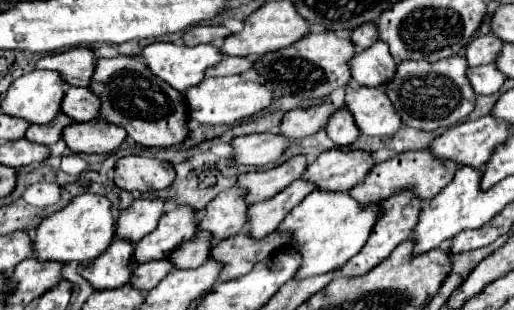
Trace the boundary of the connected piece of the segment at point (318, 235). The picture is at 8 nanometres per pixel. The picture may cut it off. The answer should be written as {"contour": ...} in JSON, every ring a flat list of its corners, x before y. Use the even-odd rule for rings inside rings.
{"contour":[[314,190,312,194,308,194,278,228,290,230,292,246,302,252,302,268,296,272,296,278,308,278,342,268,354,254,360,252,360,248,372,234,376,216,380,216,380,208,382,202,360,204,348,192]]}

